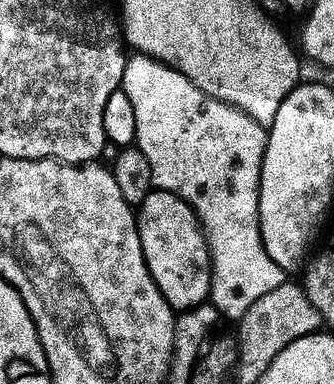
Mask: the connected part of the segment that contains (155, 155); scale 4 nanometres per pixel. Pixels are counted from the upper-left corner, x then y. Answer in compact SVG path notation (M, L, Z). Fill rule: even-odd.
M131 57L127 61L120 90L128 96L132 112L136 112L136 149L148 156L155 187L183 198L202 223L212 264L209 301L223 319L241 320L248 308L260 300L260 296L276 292L276 288L288 281L287 271L282 270L272 256L268 256L260 228L260 188L267 127L252 120L243 110L200 92L200 88L196 88L188 76L154 58Z

